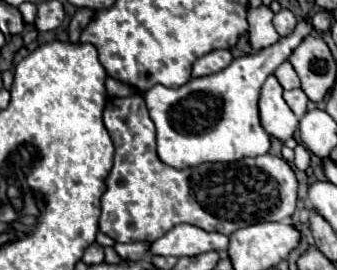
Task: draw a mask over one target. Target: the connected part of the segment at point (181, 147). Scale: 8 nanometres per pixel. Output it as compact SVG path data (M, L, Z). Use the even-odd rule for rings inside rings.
M299 18L291 36L255 54L235 58L221 72L191 78L181 88L153 86L145 92L149 116L157 130L157 154L173 168L199 166L205 162L235 162L245 156L261 156L271 148L271 138L259 122L259 90L267 76L289 58L291 50L311 32L311 20Z

